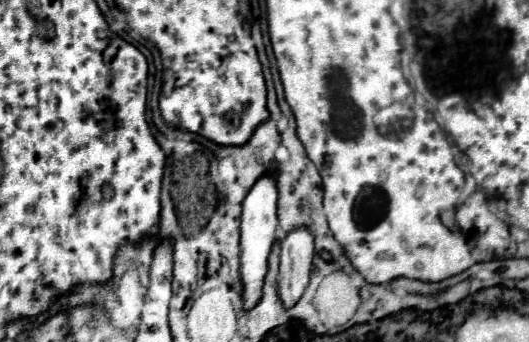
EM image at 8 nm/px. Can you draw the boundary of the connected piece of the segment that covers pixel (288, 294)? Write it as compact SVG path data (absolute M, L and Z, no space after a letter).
M307 228L289 232L281 240L281 266L279 266L279 298L283 308L289 310L303 296L313 260L313 236Z

